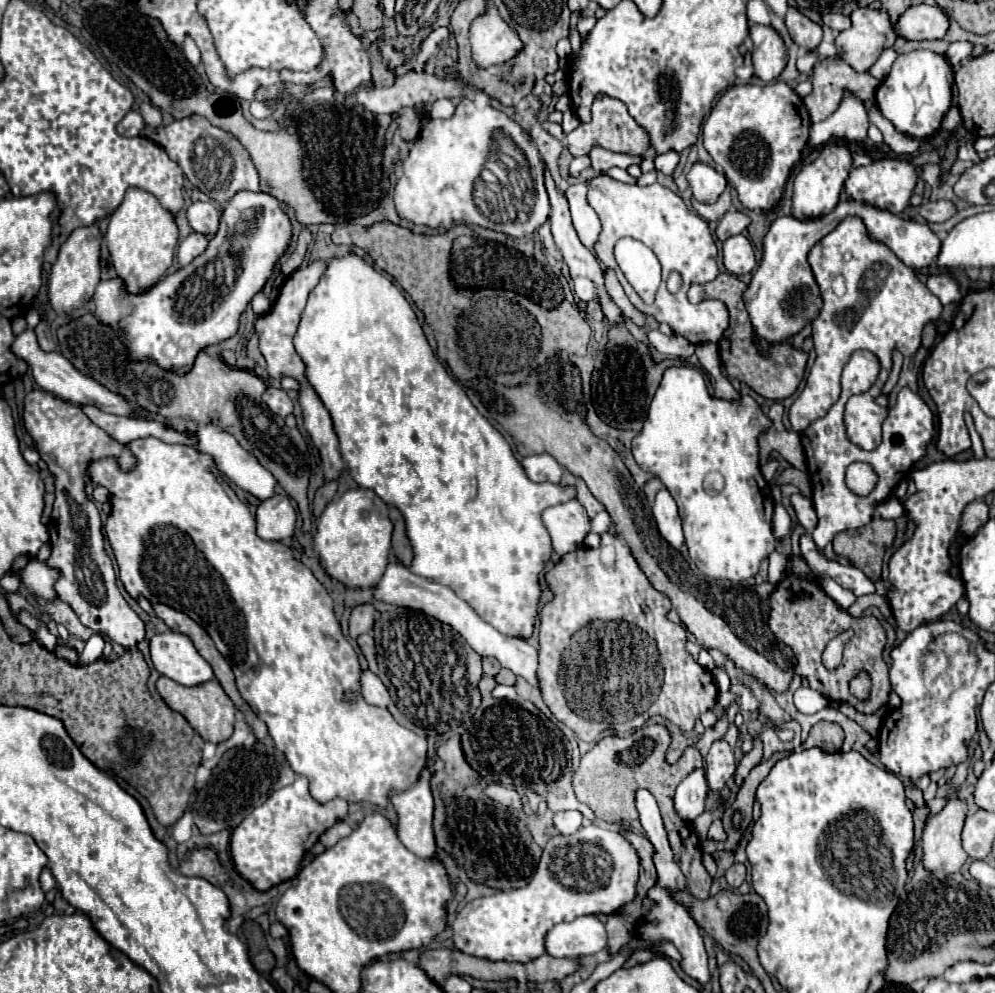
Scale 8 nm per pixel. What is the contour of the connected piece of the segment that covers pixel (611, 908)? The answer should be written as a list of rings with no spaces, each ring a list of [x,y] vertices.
[[[599,825],[581,827],[573,835],[555,835],[547,841],[537,875],[525,889],[501,891],[489,897],[479,897],[469,901],[453,921],[453,945],[457,951],[467,955],[489,959],[489,961],[517,961],[529,963],[545,953],[545,933],[563,921],[573,921],[581,915],[611,915],[617,913],[623,905],[631,903],[637,897],[639,881],[639,855],[633,845],[619,831],[605,829]]]

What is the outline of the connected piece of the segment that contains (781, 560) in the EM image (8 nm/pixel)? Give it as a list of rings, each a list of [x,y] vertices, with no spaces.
[[[773,551],[773,555],[769,555],[769,583],[777,585],[779,581],[783,581],[785,563],[787,563],[787,555],[783,555],[781,551]]]

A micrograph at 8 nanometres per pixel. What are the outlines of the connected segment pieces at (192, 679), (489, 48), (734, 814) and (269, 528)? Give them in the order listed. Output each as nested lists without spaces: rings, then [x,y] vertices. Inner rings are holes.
[[[169,631],[169,633],[155,635],[149,647],[151,647],[153,667],[161,675],[181,685],[195,687],[215,679],[215,673],[209,667],[209,663],[199,655],[191,639],[181,633]]]
[[[487,5],[485,13],[475,17],[469,29],[473,61],[479,69],[491,65],[507,65],[515,55],[523,51],[523,41],[513,31],[495,5]]]
[[[775,753],[771,759],[759,763],[751,773],[749,777],[743,781],[739,793],[737,793],[737,799],[735,803],[725,809],[723,813],[723,829],[727,833],[727,849],[735,851],[745,829],[749,827],[751,823],[751,817],[753,817],[753,803],[755,803],[755,791],[759,787],[759,783],[769,775],[769,771],[773,769],[773,765],[777,763],[777,759],[783,759],[787,753]]]
[[[285,495],[263,501],[255,513],[257,535],[265,541],[283,541],[295,533],[295,509]]]

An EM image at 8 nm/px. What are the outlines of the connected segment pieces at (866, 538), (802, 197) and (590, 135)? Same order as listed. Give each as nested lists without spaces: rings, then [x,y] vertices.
[[[873,517],[865,527],[841,531],[835,535],[833,549],[839,557],[845,557],[849,563],[859,567],[871,581],[877,581],[881,577],[885,549],[893,545],[895,533],[895,521]]]
[[[829,143],[823,147],[821,155],[809,163],[803,165],[803,169],[799,171],[799,175],[793,181],[793,205],[791,205],[791,215],[795,219],[817,219],[817,217],[825,217],[827,213],[831,213],[835,209],[835,205],[839,203],[839,195],[843,189],[843,183],[847,179],[851,171],[851,153],[845,145],[841,143]]]
[[[599,95],[593,101],[591,107],[591,123],[581,123],[575,131],[567,135],[567,149],[573,157],[587,155],[593,145],[601,145],[607,151],[613,153],[625,153],[625,155],[643,155],[649,149],[649,137],[641,127],[635,123],[635,119],[629,115],[627,105],[615,97]]]

